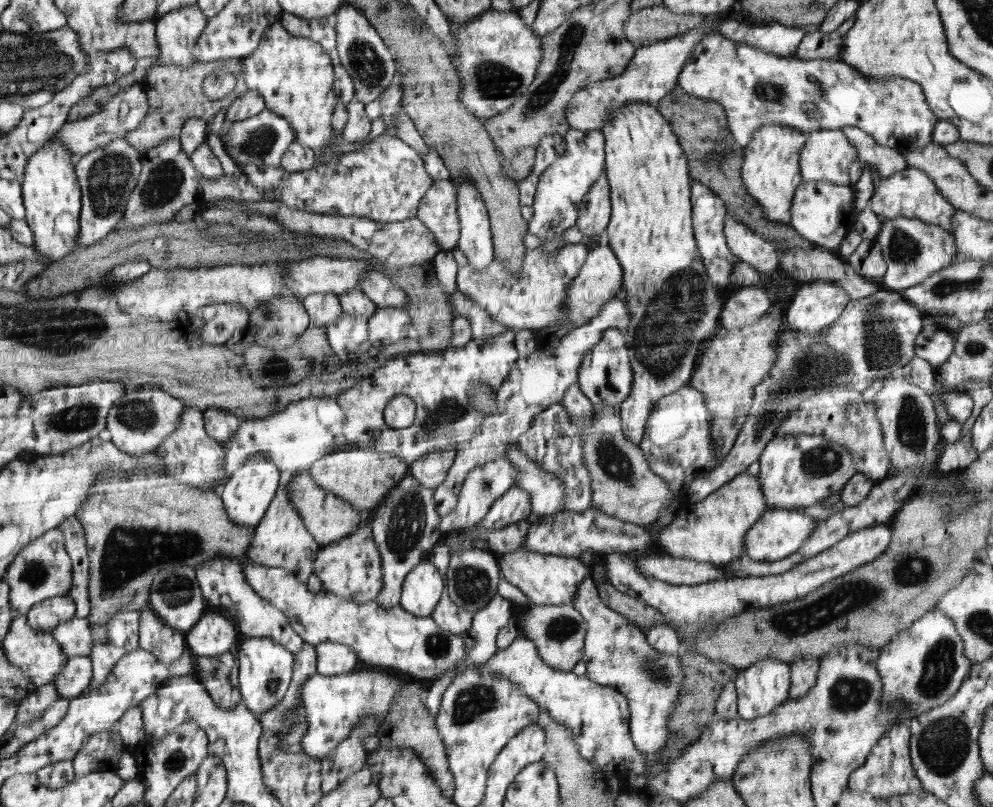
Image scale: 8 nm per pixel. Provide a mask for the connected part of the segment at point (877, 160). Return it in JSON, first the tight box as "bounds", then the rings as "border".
{"bounds":[842,126,908,177],"border":[[[843,126],[842,131],[848,141],[858,151],[858,158],[870,165],[875,165],[882,177],[908,167],[905,156],[897,148],[879,145],[872,135],[856,126]]]}

